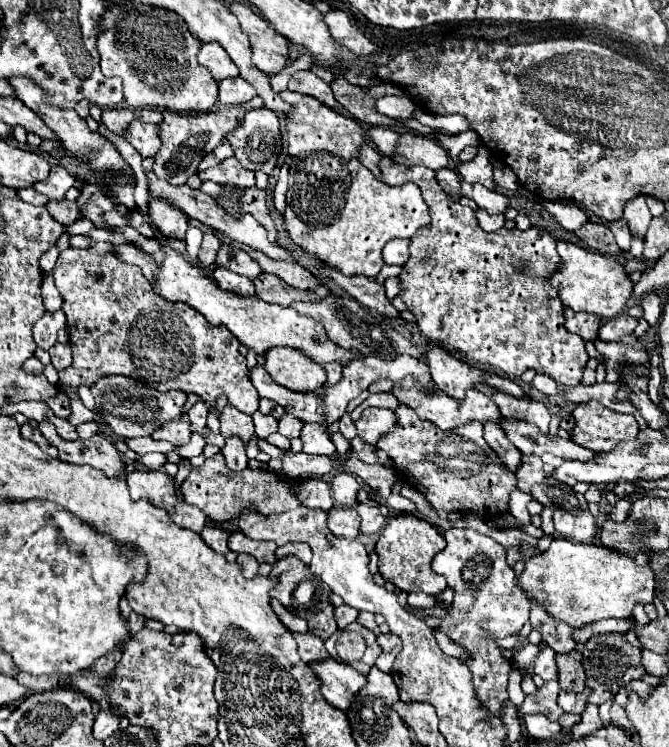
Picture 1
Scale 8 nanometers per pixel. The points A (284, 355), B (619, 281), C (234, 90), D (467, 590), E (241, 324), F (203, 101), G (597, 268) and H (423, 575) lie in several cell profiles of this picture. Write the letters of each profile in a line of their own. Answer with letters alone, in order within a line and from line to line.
A
B G
C
D
E
F
H

